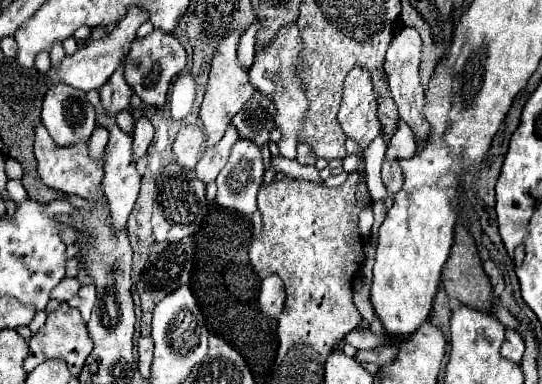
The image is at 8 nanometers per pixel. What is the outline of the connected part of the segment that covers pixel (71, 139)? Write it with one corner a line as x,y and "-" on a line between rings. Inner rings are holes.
59,82
43,98
41,122
59,146
69,146
91,136
95,130
95,110
87,100
87,92

